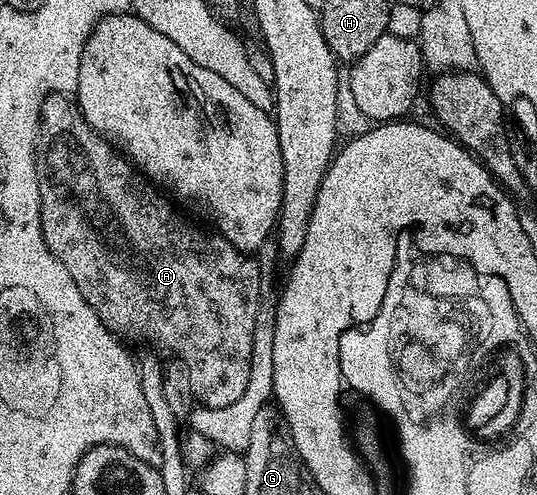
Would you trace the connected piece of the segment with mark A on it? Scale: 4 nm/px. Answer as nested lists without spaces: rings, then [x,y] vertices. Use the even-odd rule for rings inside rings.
[[[52,94],[43,101],[39,109],[39,134],[35,139],[35,169],[39,175],[39,193],[41,194],[41,230],[49,250],[69,270],[69,278],[77,282],[77,290],[81,290],[81,298],[93,306],[94,312],[105,327],[124,342],[131,340],[148,340],[156,349],[164,348],[174,359],[180,360],[189,370],[189,382],[200,405],[210,410],[230,406],[241,394],[249,381],[250,358],[253,353],[253,326],[257,316],[259,298],[259,261],[254,255],[239,252],[223,236],[214,231],[202,232],[195,224],[190,224],[183,216],[175,213],[172,201],[156,185],[150,183],[146,176],[103,137],[98,136],[85,122],[78,103],[70,95]]]

